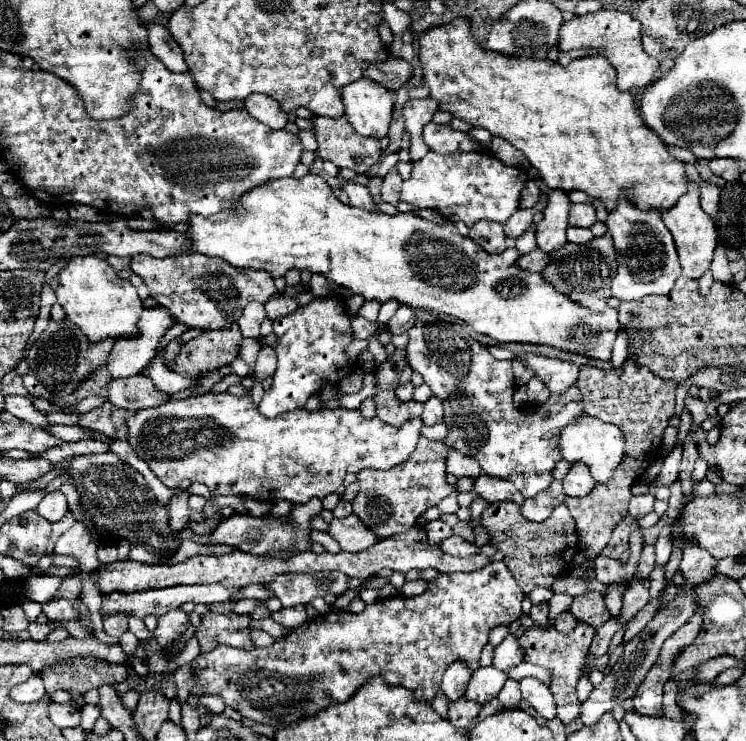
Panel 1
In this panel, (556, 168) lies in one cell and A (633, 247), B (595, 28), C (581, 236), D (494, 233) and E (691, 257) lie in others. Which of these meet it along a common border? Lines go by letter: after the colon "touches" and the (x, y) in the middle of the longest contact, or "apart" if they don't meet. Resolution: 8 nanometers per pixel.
A: touches (634, 205)
B: touches (612, 67)
C: apart
D: apart
E: touches (678, 198)

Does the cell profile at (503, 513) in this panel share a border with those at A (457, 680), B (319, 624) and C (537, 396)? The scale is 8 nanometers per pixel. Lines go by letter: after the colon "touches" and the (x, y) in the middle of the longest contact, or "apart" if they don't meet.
A: apart
B: touches (514, 578)
C: apart

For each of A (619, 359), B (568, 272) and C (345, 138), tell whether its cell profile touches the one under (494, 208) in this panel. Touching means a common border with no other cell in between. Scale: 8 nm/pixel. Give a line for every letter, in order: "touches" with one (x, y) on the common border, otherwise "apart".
A: apart
B: apart
C: apart

